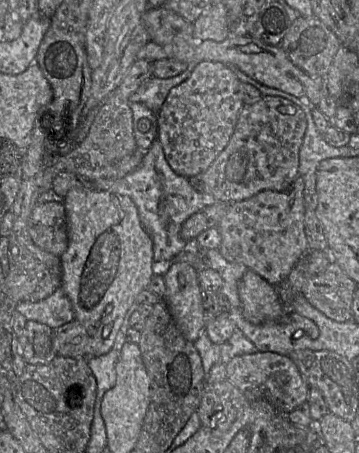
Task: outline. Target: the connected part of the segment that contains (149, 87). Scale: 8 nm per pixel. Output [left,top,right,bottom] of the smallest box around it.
[131,66,203,111]

